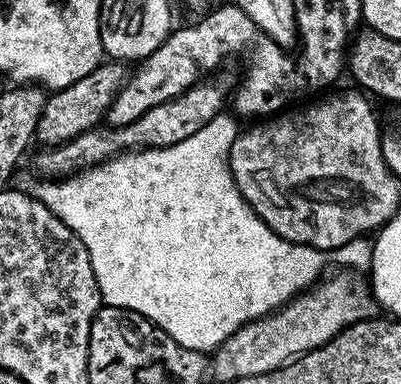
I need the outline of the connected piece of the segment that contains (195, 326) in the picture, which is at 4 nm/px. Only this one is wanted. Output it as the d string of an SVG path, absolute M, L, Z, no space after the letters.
M220 115L205 123L197 135L189 135L189 139L181 139L181 143L173 143L173 147L164 149L141 149L128 151L112 157L110 161L102 161L91 169L83 169L71 177L62 179L36 179L27 177L22 188L30 197L36 197L65 227L69 227L85 243L85 251L89 251L89 259L93 263L93 275L97 279L99 296L103 305L121 307L129 311L137 311L142 317L147 317L161 331L168 333L181 347L189 347L198 353L210 354L225 343L231 335L249 321L257 320L277 309L282 309L296 294L300 294L324 276L327 261L324 250L314 249L311 245L298 245L286 241L273 232L268 225L253 211L253 207L241 195L237 183L231 174L231 148L237 136L234 116Z

